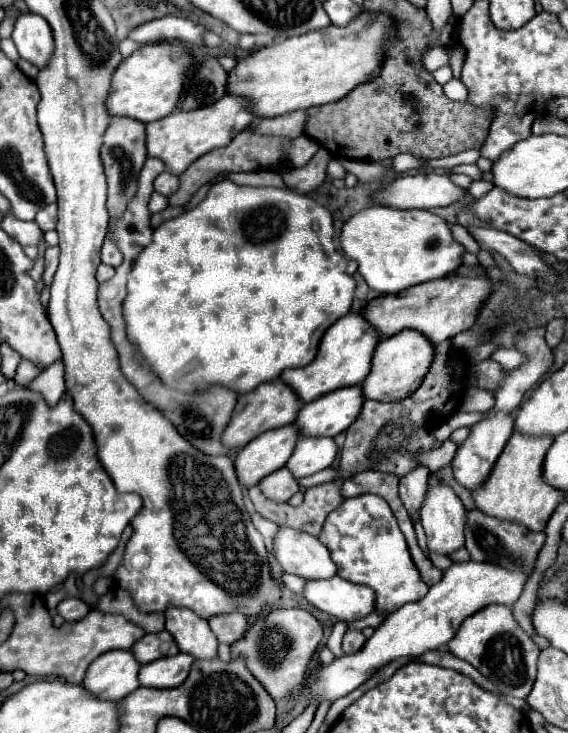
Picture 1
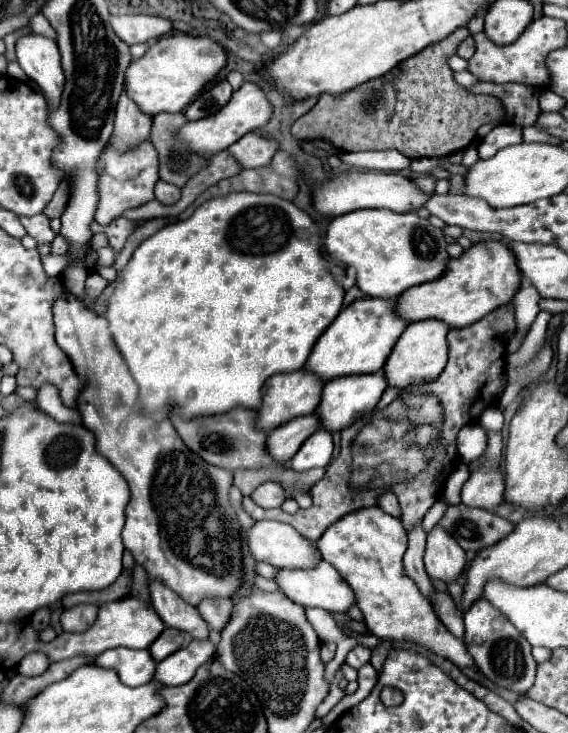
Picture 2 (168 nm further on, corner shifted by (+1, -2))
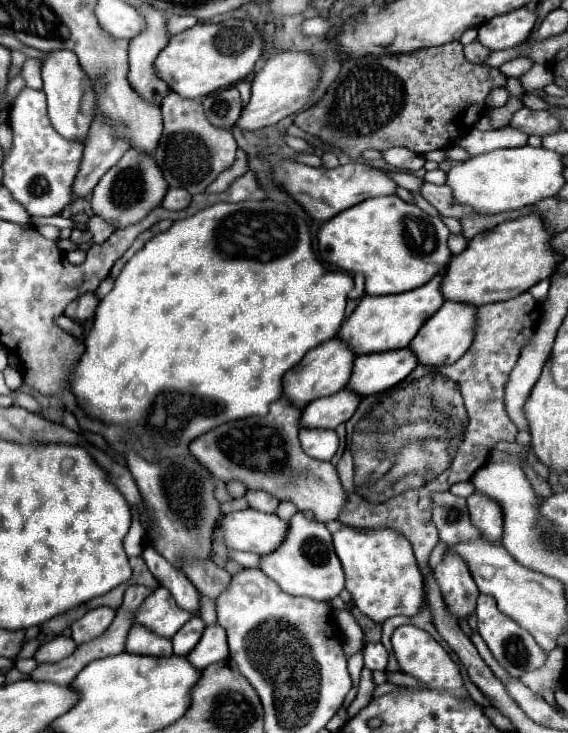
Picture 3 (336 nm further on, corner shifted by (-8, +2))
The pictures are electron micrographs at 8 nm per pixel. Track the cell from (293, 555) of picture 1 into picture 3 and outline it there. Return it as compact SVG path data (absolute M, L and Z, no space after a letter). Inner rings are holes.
M254 509L228 513L220 525L230 549L252 551L258 555L276 551L288 533L288 523L284 519L274 513L262 513Z

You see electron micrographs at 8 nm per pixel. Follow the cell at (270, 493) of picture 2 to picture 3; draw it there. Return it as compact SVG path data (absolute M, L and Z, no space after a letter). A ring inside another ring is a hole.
M248 491L246 499L252 509L262 511L262 513L276 513L276 509L280 505L280 499L276 499L274 495L270 495L266 491Z

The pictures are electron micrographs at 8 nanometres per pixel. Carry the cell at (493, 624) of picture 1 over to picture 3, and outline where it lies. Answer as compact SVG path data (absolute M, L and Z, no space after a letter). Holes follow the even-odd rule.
M480 593L476 613L478 613L478 633L482 635L488 649L492 651L492 655L496 657L496 661L502 665L502 669L510 677L522 677L530 671L540 669L546 663L548 653L542 651L542 647L534 641L534 637L526 629L518 627L518 623L514 623L514 619L510 619L508 615L502 615L502 611L498 611L494 597Z

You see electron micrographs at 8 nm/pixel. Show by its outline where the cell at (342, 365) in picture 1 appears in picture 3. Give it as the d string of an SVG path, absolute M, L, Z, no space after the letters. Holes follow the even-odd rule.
M436 275L430 283L418 287L414 291L406 291L406 293L398 293L398 295L382 295L382 297L364 295L360 299L358 307L354 309L354 313L344 321L342 329L338 331L338 339L342 339L356 357L408 347L408 343L418 333L418 329L444 303L444 299L440 295L440 279L442 279L442 275Z

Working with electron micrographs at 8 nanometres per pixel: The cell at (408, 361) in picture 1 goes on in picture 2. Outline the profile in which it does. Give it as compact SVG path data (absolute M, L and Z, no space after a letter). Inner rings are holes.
M425 319L425 323L409 323L407 329L403 331L403 335L399 337L399 341L395 343L393 353L389 355L389 359L383 367L389 387L403 389L407 385L419 385L419 383L437 379L437 375L447 365L447 353L449 353L447 333L449 333L449 327L445 327L445 323L427 321L427 319Z

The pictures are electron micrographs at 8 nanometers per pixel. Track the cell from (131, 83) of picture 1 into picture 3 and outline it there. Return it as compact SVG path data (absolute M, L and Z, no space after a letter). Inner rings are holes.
M226 19L220 23L196 23L192 29L174 35L170 43L160 51L154 61L154 73L174 93L184 99L200 99L216 89L230 87L242 81L262 55L262 39L254 25L246 19ZM220 27L222 27L222 49L220 49Z

